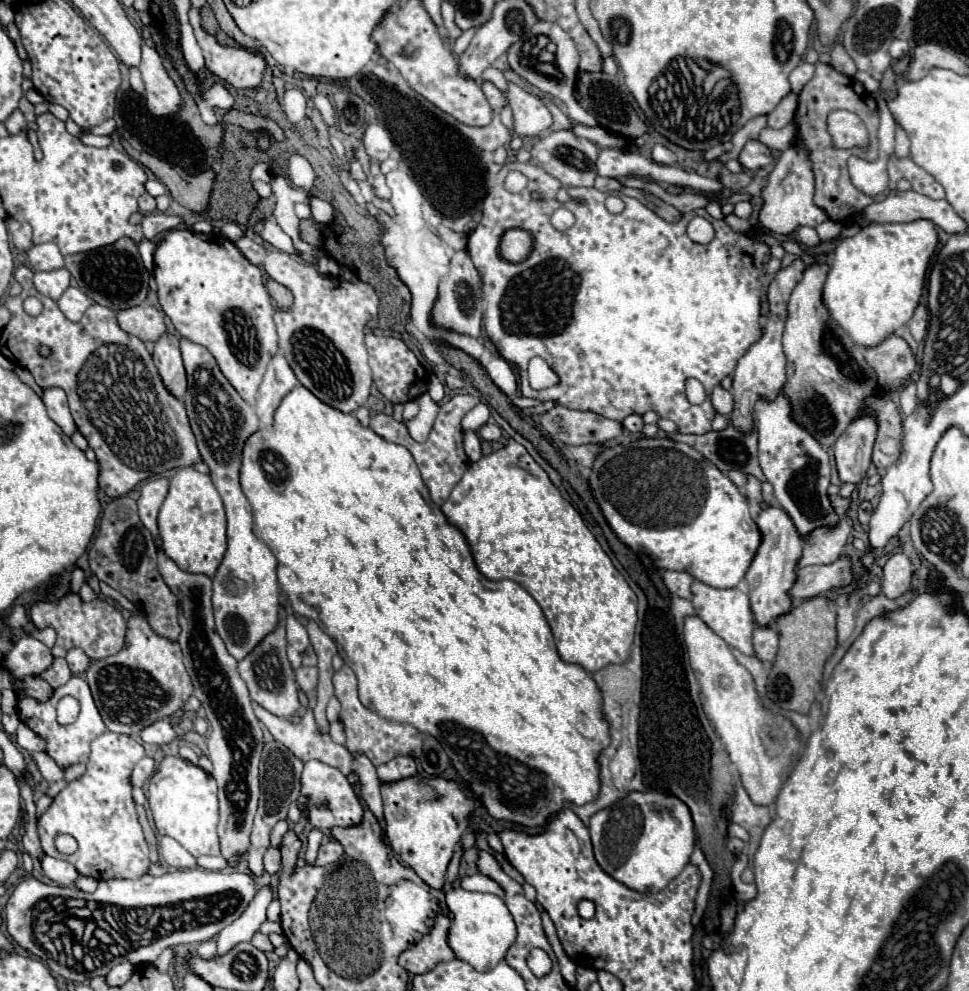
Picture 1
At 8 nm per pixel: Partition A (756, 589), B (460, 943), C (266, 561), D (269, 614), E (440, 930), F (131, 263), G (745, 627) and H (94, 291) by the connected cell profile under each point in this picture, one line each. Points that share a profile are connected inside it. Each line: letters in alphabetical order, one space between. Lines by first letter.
A
B
C D
E
F H
G

